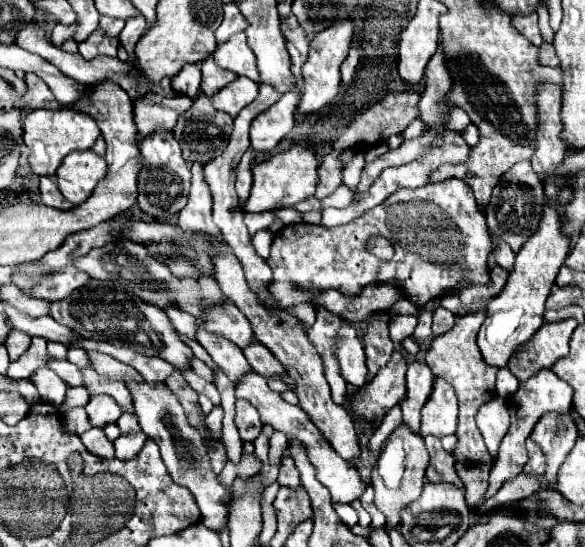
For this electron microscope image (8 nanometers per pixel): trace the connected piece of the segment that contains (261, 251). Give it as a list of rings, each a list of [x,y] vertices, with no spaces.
[[[258,231],[258,233],[254,233],[252,237],[250,237],[250,241],[252,241],[252,247],[258,251],[258,255],[262,257],[262,259],[268,259],[270,257],[270,243],[272,243],[272,233],[268,233],[268,231]]]

